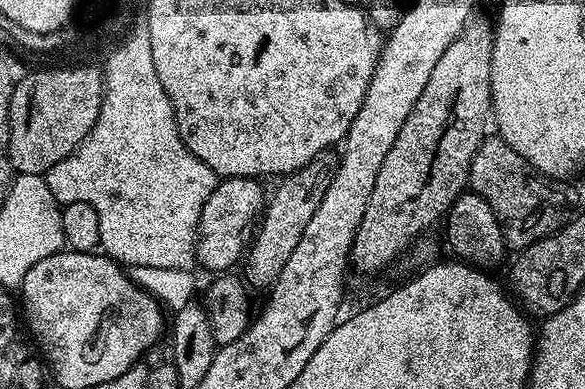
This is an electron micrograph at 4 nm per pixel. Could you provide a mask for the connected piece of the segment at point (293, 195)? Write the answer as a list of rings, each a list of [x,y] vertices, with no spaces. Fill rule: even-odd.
[[[319,158],[301,168],[299,172],[291,172],[289,176],[283,176],[277,181],[278,189],[271,196],[269,193],[256,228],[256,235],[244,256],[244,280],[251,289],[269,289],[280,270],[284,270],[284,265],[288,262],[292,250],[296,250],[296,245],[300,243],[300,237],[304,235],[312,214],[316,214],[320,202],[324,202],[324,190],[328,190],[331,175],[331,161],[329,164],[326,158]]]

